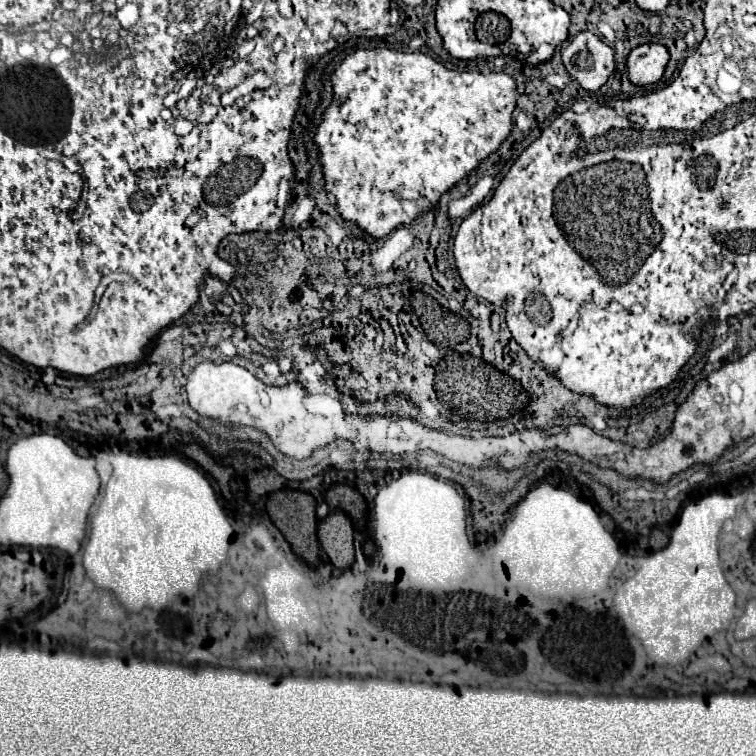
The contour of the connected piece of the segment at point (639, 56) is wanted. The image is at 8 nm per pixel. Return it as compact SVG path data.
M643 44L631 50L627 58L629 80L637 86L657 82L669 62L669 52L661 44Z

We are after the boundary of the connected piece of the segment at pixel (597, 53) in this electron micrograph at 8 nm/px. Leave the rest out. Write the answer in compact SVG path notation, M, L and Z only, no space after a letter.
M579 32L573 36L561 48L561 58L567 72L581 88L591 92L599 90L615 70L613 48L593 32Z

